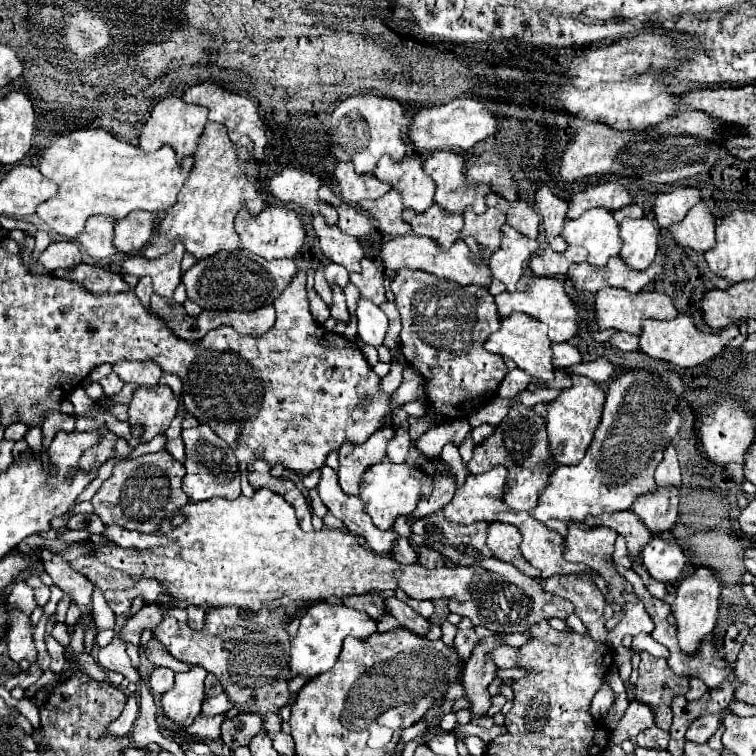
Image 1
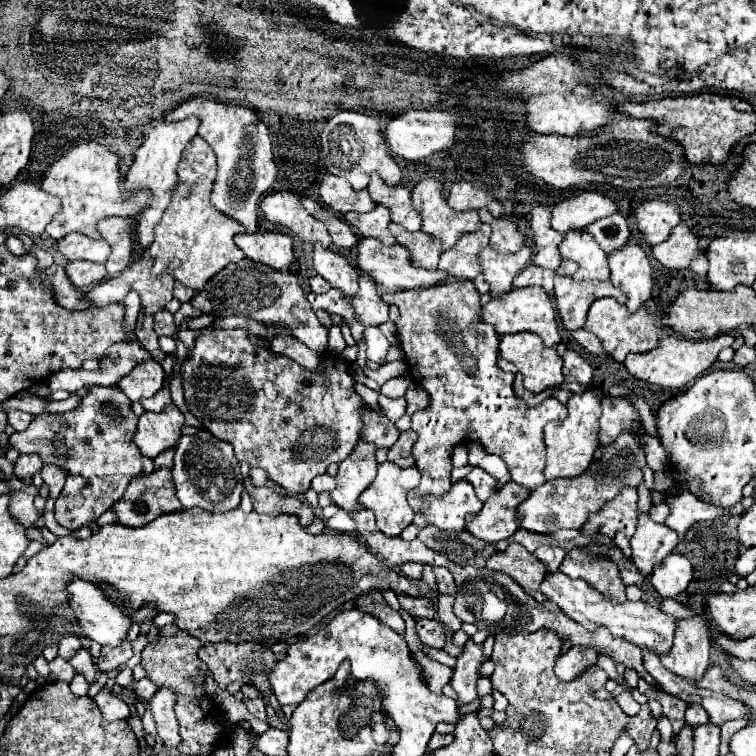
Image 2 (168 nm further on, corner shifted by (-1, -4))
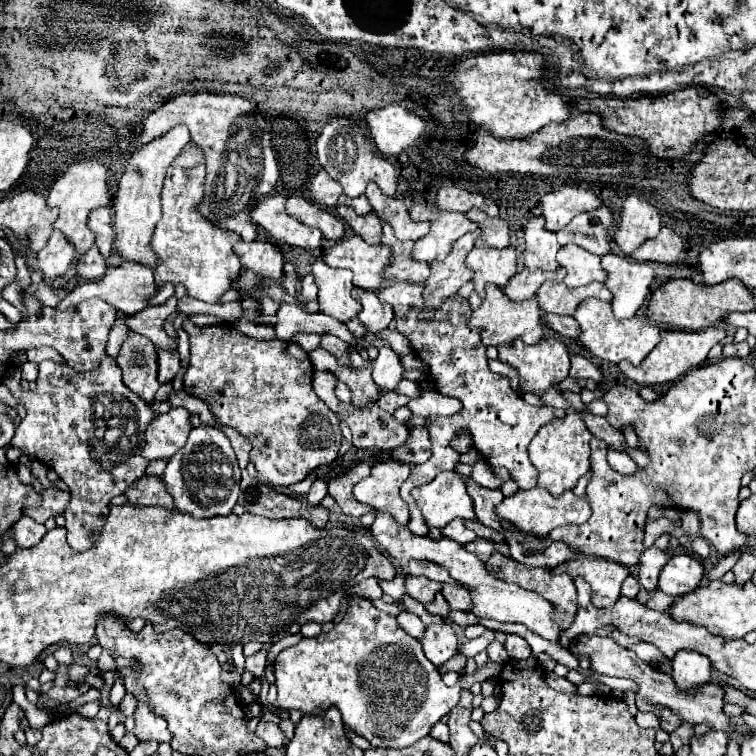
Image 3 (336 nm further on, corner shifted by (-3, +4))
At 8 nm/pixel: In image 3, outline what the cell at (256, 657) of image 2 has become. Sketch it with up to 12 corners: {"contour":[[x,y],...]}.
{"contour":[[213,644],[221,680],[237,688],[243,674],[241,644]]}

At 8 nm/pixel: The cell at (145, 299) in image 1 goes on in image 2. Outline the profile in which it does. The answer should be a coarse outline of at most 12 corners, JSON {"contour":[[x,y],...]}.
{"contour":[[141,310],[135,334],[139,342],[163,362],[165,352],[159,350],[153,330],[153,316]]}

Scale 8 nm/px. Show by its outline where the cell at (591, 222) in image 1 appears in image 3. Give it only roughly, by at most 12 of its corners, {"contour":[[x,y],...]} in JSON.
{"contour":[[567,244],[557,262],[567,270],[567,288],[605,282],[601,258]]}

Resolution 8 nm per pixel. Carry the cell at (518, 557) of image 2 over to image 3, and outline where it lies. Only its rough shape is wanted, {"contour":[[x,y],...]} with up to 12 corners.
{"contour":[[493,554],[487,570],[541,594],[561,630],[573,624],[577,590],[567,574]]}

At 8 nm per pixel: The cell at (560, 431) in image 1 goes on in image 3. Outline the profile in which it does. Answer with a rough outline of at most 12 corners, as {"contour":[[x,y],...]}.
{"contour":[[579,414],[545,424],[529,446],[537,486],[561,496],[589,472]]}

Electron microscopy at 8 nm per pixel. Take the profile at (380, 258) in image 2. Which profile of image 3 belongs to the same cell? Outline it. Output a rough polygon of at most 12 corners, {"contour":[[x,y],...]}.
{"contour":[[353,234],[325,250],[323,262],[349,268],[353,286],[375,292],[391,250]]}

